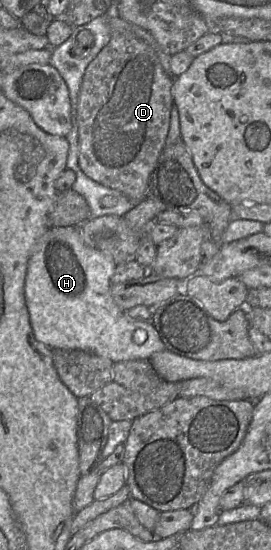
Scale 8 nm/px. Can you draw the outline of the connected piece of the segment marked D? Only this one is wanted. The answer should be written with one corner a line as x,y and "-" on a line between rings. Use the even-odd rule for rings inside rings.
113,32
109,43
97,54
85,69
78,96
77,122
79,134
78,165
82,172
95,182
120,191
134,205
145,200
150,194
150,181
159,157
166,147
166,139
170,128
171,111
173,108
172,85
174,77
168,75
154,52
144,41
127,32

